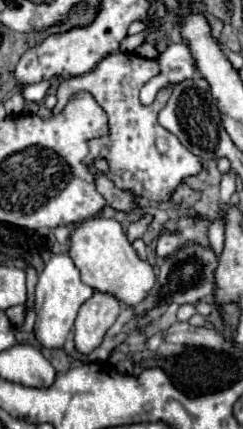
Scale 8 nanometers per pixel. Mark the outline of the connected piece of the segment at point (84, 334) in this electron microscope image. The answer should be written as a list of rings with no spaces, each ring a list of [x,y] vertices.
[[[98,291],[80,307],[74,323],[74,349],[80,355],[92,353],[102,343],[104,333],[114,325],[120,307],[116,297]]]

